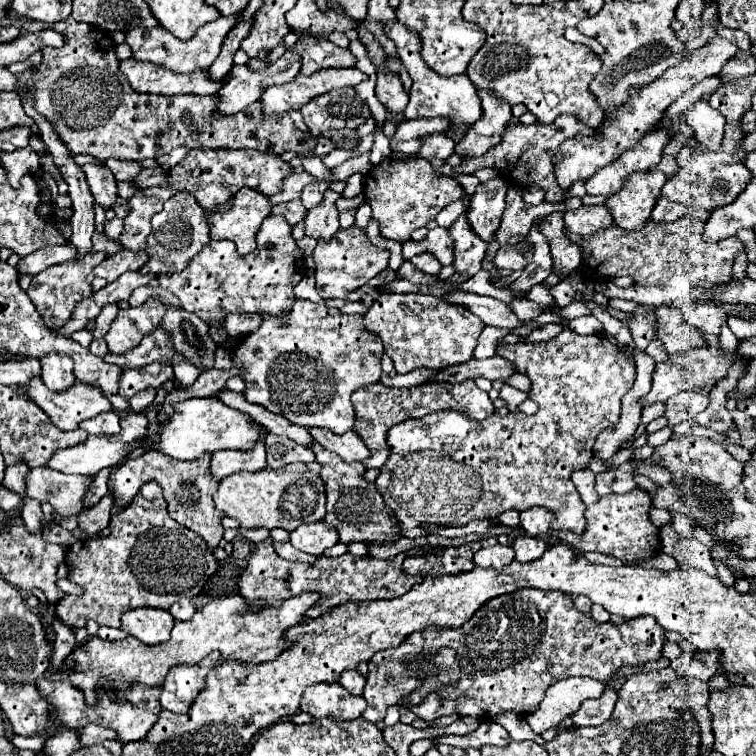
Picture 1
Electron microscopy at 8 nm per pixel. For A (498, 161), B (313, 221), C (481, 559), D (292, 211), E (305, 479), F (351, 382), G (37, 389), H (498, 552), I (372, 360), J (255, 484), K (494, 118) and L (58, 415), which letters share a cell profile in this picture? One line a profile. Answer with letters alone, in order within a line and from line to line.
A
B
C H
D
E J
F I
G L
K

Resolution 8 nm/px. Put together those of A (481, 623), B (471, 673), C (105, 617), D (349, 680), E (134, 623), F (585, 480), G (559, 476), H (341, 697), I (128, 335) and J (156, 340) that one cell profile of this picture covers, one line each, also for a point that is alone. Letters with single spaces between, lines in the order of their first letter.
A B
C
D
E
F
G
H
I
J

